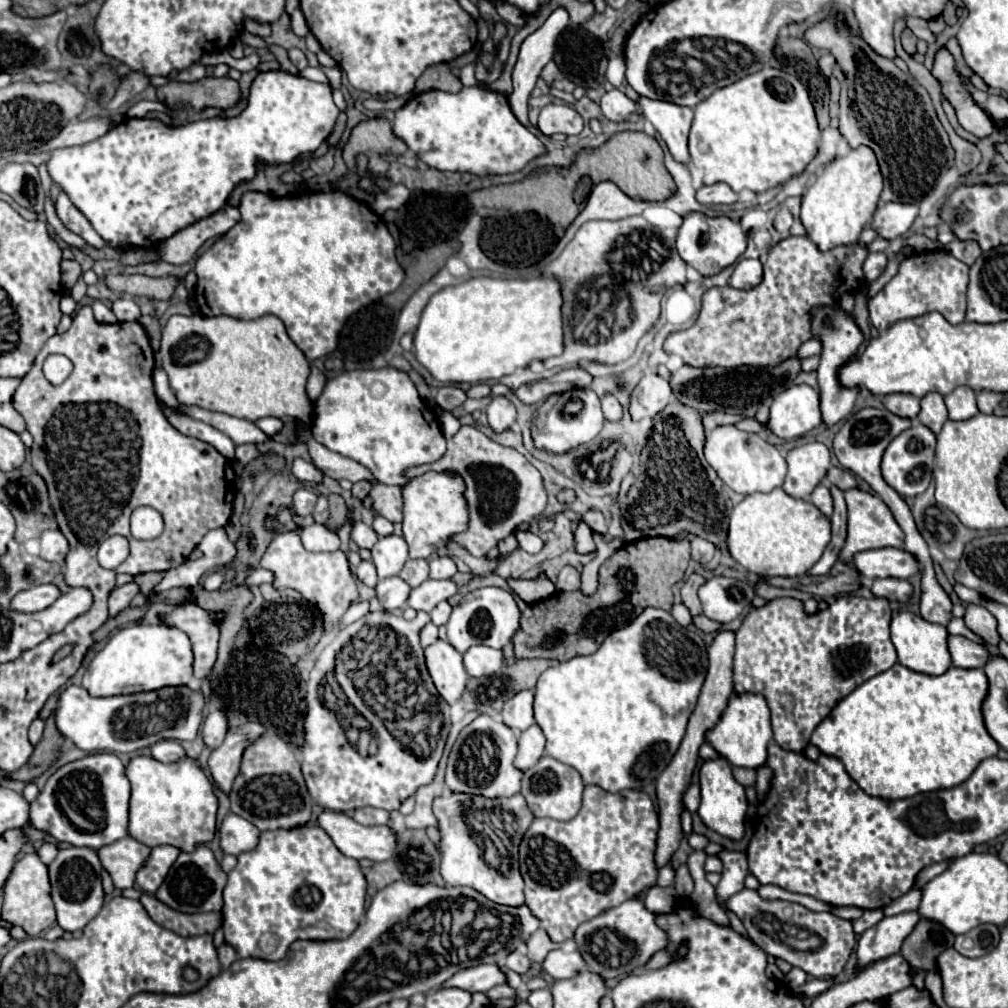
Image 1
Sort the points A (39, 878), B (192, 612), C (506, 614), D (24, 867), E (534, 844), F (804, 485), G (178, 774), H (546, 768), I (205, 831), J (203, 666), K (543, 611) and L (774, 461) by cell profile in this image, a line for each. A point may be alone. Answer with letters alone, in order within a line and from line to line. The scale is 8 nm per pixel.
A D
B J
C
E
F
G I
H
K
L

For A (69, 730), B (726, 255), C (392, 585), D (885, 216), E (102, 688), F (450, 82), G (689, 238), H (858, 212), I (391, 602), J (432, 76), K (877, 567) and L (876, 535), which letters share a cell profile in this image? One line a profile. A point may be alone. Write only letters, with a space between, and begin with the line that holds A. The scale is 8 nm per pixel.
A
B G
C I
D
E
F J
H
K
L

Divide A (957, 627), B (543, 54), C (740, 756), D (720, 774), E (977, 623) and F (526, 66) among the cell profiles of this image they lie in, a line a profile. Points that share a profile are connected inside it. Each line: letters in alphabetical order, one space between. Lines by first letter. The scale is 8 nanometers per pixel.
A
B F
C
D
E

